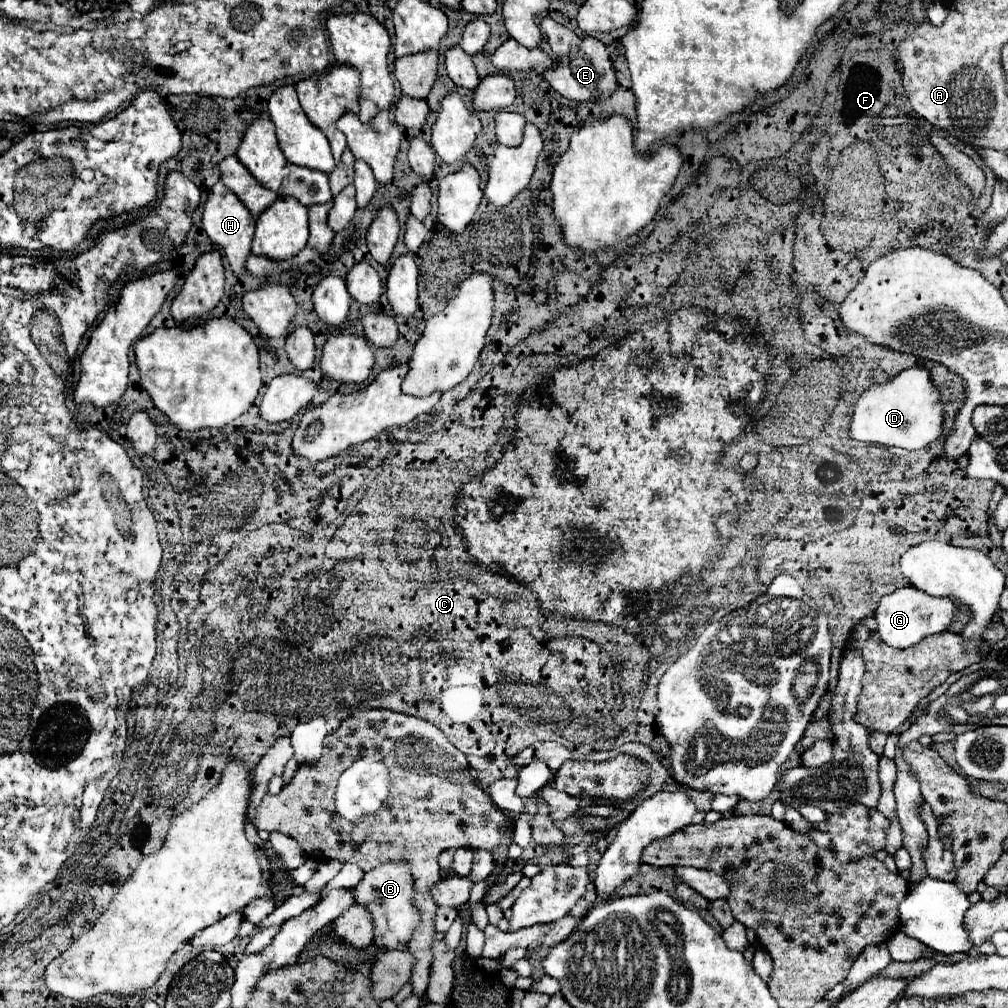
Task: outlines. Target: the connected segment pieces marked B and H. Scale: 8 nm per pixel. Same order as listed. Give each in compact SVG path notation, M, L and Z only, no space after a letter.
M391 863L383 867L375 867L365 873L363 881L353 889L357 905L365 907L373 917L375 927L375 947L379 951L393 951L401 943L407 945L411 941L413 931L421 925L421 911L413 905L413 877L409 867Z
M223 183L213 185L213 189L207 197L207 203L203 209L203 229L209 235L209 239L225 251L225 257L229 259L233 273L241 275L245 271L245 263L251 253L255 221L253 221L251 213L243 207L243 203Z

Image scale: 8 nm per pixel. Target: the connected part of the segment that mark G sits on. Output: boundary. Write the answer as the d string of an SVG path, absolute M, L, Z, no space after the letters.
M901 587L901 589L895 589L893 593L881 597L879 607L875 611L877 631L887 645L897 647L897 649L907 649L911 645L915 645L917 641L925 639L927 635L947 631L953 611L955 611L955 605L949 599L931 597L923 591L915 591L915 587Z

